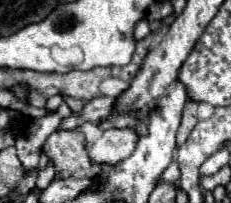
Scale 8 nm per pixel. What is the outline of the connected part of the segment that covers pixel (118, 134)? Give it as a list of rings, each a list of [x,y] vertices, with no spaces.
[[[110,128],[104,130],[104,134],[94,144],[90,144],[88,154],[94,164],[116,164],[134,152],[138,138],[140,136],[134,128]]]

